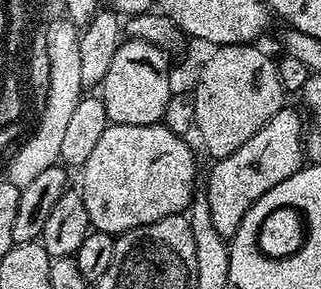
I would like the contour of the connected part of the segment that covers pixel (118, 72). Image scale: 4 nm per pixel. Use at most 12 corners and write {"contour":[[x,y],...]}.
{"contour":[[145,38],[121,41],[100,83],[111,124],[163,119],[170,60]]}

